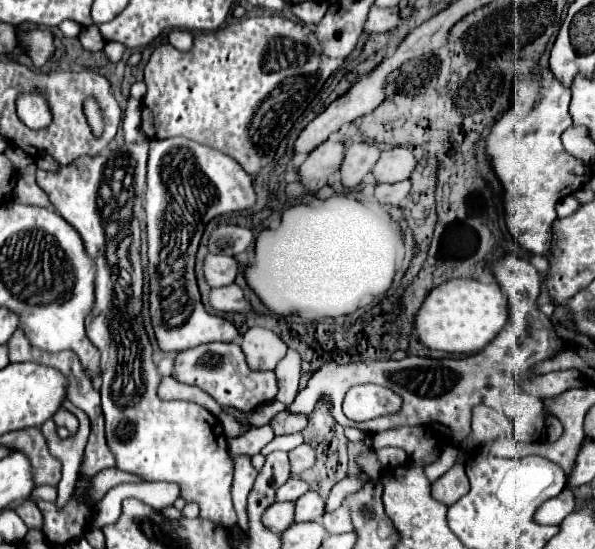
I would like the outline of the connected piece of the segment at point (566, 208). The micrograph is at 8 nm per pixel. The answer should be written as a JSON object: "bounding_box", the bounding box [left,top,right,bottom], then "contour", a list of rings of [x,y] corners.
{"bounding_box":[557,196,579,218],"contour":[[[567,196],[567,198],[565,198],[565,200],[561,200],[561,204],[557,206],[557,218],[565,218],[565,216],[573,214],[577,208],[579,208],[577,200],[575,200],[575,198],[571,198],[571,196]]]}

